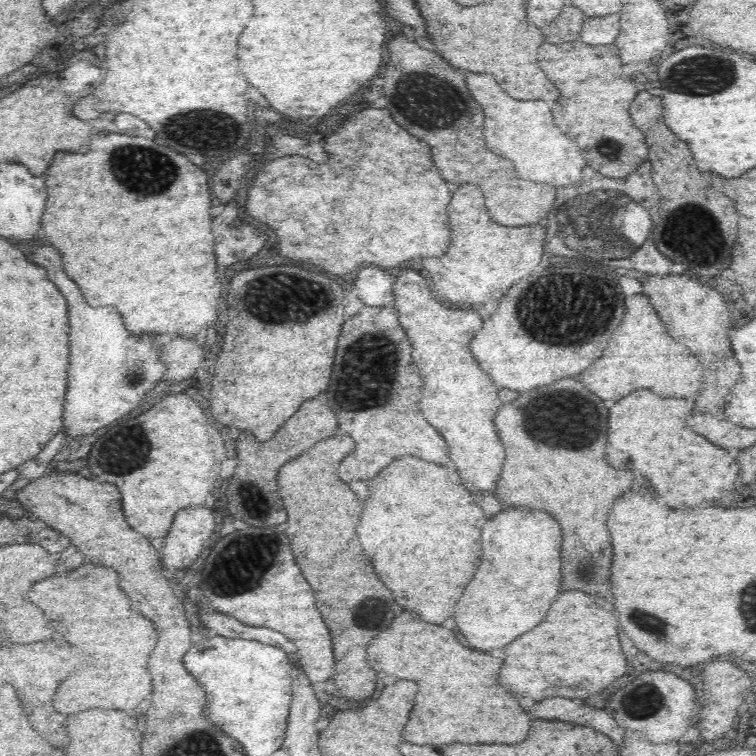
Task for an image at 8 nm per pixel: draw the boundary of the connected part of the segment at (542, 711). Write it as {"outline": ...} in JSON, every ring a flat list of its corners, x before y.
{"outline":[[546,698,531,708,532,714,540,718,558,718,556,722,573,723,578,726,590,726,610,737,618,748,623,746,626,728,616,723,614,716,606,709,592,708,589,705,574,704,566,698]]}

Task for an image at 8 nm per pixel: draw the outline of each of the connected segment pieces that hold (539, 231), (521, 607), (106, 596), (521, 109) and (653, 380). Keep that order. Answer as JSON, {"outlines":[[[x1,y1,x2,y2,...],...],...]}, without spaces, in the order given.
{"outlines":[[[464,184,464,186,460,186,460,188,458,188,458,190,454,192,454,198,452,198,452,202,450,202,450,206,448,206,448,216,450,216,450,228,452,228,452,242,450,242,450,248,448,248,448,252,446,252,444,256,440,256,440,258,430,258,430,260,422,260,424,268,426,268,426,270,430,272,430,276,432,276,429,281,434,282,434,284,431,284,431,288,435,291,435,294,440,294,440,296,444,298,444,300,442,300,443,302,446,302,446,300,448,300,448,302,464,302,464,304,486,304,486,302,490,302,490,300,498,300,498,298,502,298,502,296,504,296,504,292,508,292,508,288,512,288,512,286,514,286,514,284,516,284,518,280,522,280,522,278,530,276,530,272,532,272,532,270,534,270,534,268,538,266,538,262,540,262,540,258,542,254,544,254,544,252,542,252,542,250,544,250,542,246,544,246,544,240,546,240,546,230,544,230,544,228,542,228,540,224,546,224,546,222,534,224,534,226,522,226,522,228,506,228,506,226,500,226,500,224,496,224,494,220,490,220,490,216,488,216,488,210,484,208,484,194,482,194,482,190,480,190,480,188,476,186,476,184]],[[510,508,502,510,494,518,490,518,482,530,482,552,484,560,476,576,466,586,462,598,456,606,456,624,466,642,478,650,502,648,522,636,524,632,536,628,550,610,556,594,562,588,562,572,560,572,560,550,562,550,562,528,560,524,542,510,528,508]],[[93,561,82,566,92,566,98,574,84,576,74,570,70,576,46,578,30,588,30,600,46,612,56,624,56,630,68,642,80,642,84,650,82,668,58,686,54,706,64,714,76,714,88,708,136,708,152,692,148,658,158,642,156,628,150,619,132,612,130,599,119,587,118,573]],[[468,72,466,84,470,94,484,104,484,136,488,148,498,156,504,156,514,162,518,174,526,180,554,184,554,186,568,186,576,184,582,176,584,158,578,146,572,146,558,126,554,124,552,112,548,102,542,100,514,100,510,98,490,74,474,74]],[[641,292,626,297,624,302,626,302,626,314,624,314,622,324,610,336,608,350,602,352,602,356,594,362,594,366,590,366,582,372,584,386,590,392,594,392,596,396,600,396,602,400,614,400,614,402,628,396,634,390,640,390,640,388,652,388,652,392,666,396,666,398,696,396,696,392,700,390,700,384,702,384,702,374,704,374,700,360,696,356,690,358,690,350,684,350,682,344,676,344,666,334,666,328,662,326,662,319,658,316,649,296]]]}

